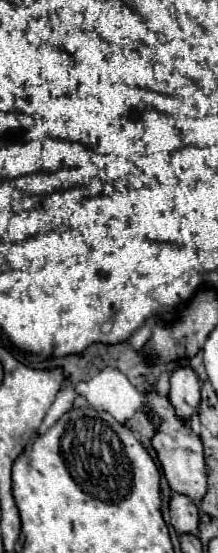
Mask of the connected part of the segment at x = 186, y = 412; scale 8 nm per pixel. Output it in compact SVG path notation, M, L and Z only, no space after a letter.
M179 367L171 375L171 391L169 391L169 401L175 409L175 415L189 423L191 417L197 411L197 405L201 401L199 393L199 379L193 373L191 367Z

